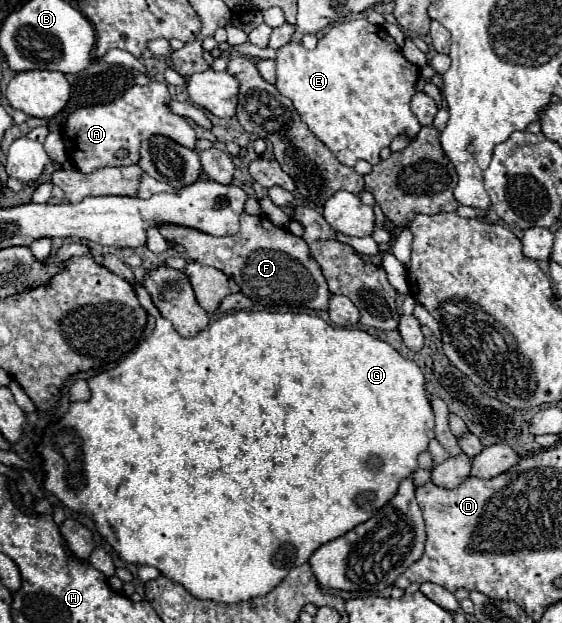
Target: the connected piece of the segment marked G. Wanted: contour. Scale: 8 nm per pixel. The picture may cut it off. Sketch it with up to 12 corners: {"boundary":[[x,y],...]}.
{"boundary":[[160,315],[42,487],[198,599],[270,593],[434,437],[316,315]]}

